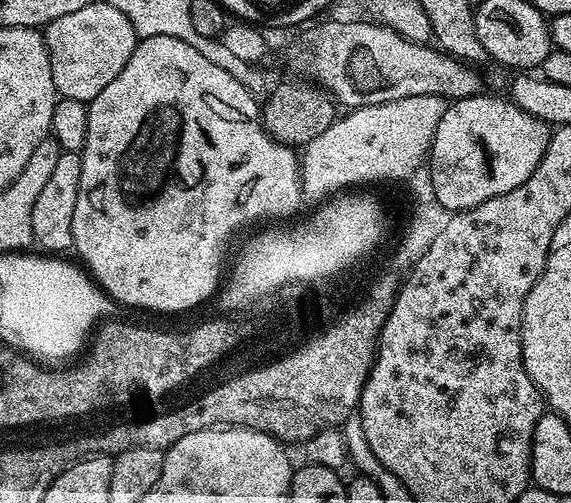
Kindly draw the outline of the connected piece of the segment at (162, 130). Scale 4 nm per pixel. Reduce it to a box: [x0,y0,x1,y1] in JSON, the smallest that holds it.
[72,35,303,313]

